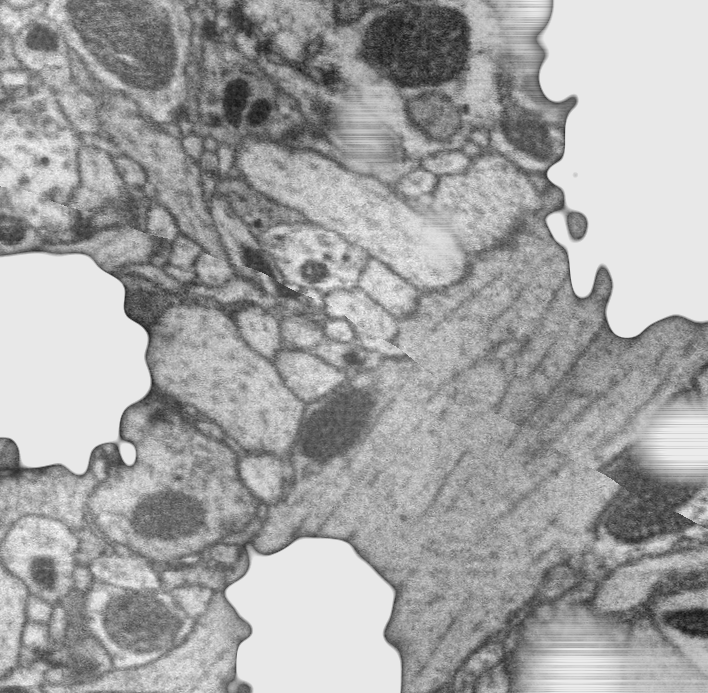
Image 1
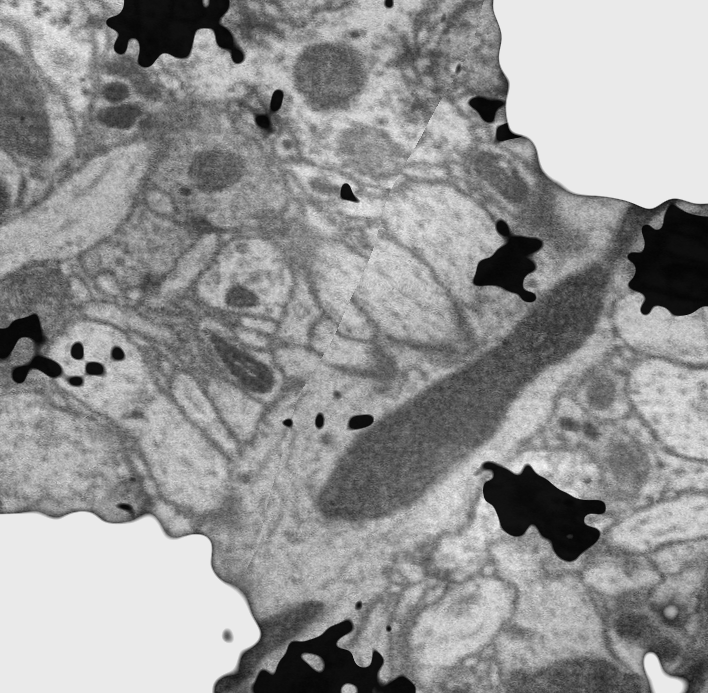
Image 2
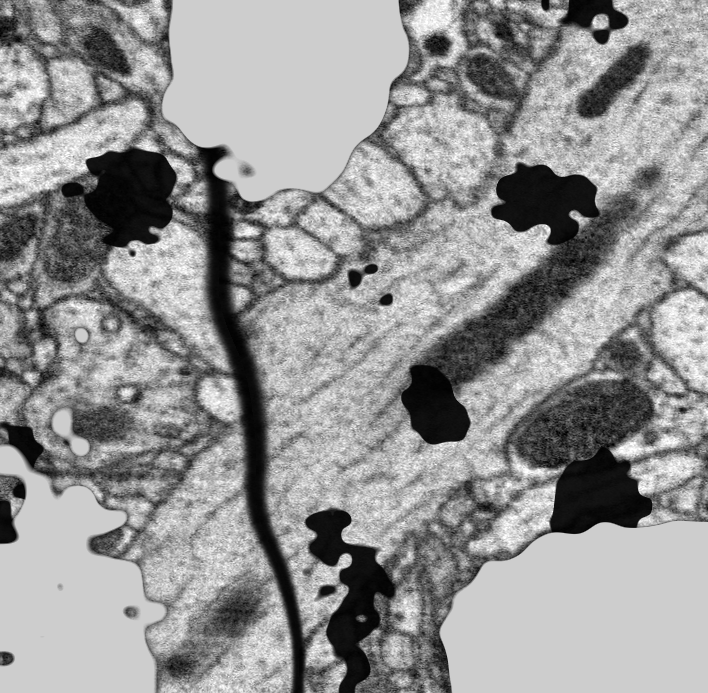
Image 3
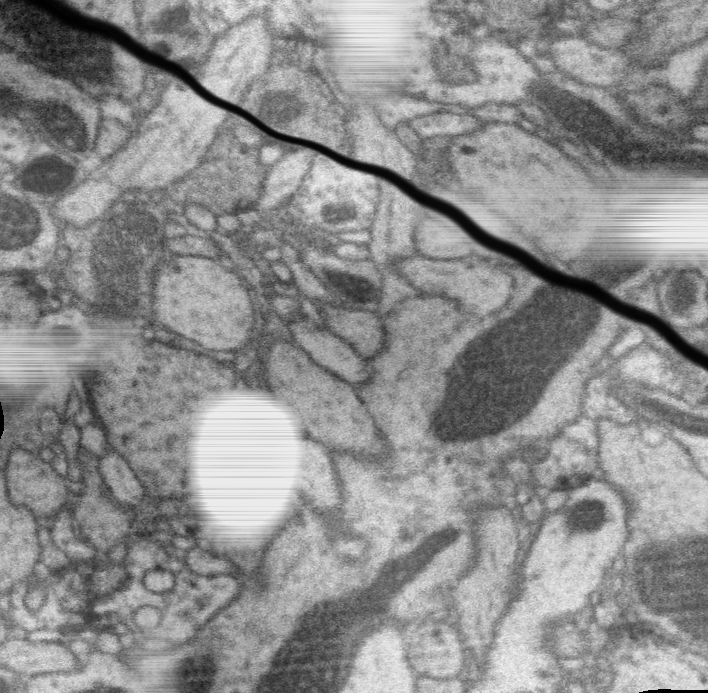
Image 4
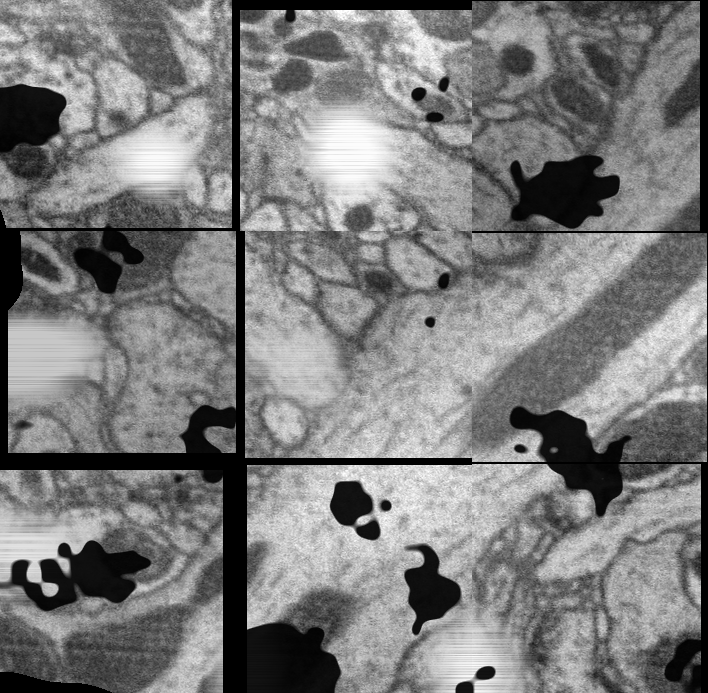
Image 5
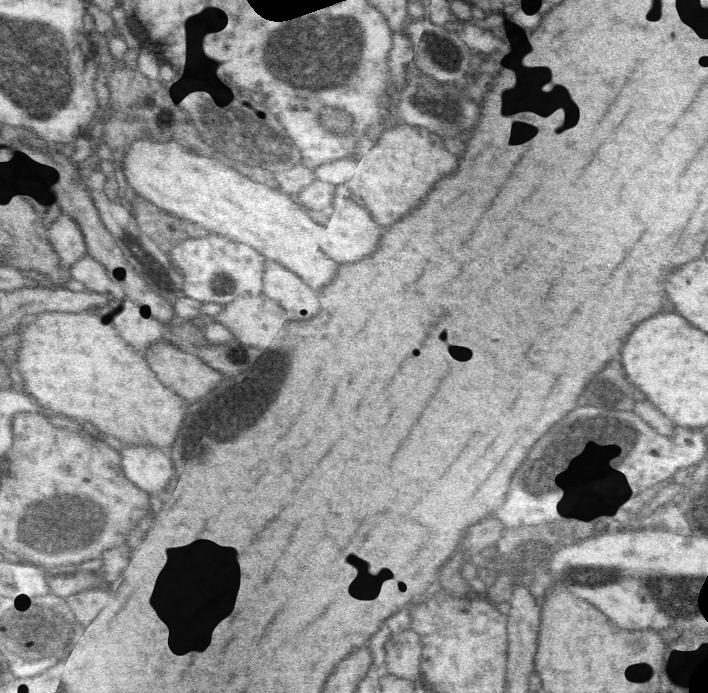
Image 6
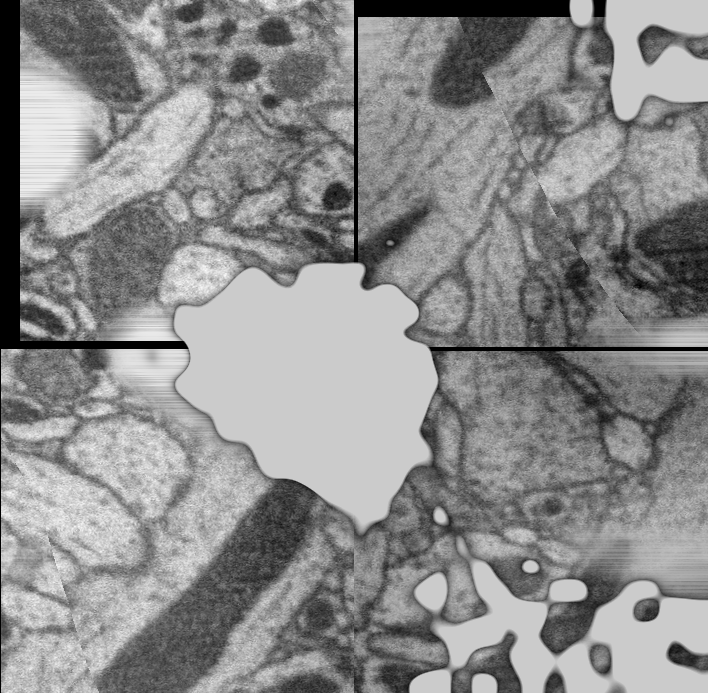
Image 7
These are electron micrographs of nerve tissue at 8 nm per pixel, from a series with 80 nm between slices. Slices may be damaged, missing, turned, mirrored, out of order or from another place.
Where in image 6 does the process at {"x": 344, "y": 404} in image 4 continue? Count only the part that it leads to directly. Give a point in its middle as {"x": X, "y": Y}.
{"x": 74, "y": 363}

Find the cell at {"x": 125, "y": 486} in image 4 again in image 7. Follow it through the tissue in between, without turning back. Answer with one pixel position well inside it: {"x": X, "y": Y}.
{"x": 448, "y": 426}

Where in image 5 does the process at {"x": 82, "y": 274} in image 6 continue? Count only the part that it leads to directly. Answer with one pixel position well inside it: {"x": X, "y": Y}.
{"x": 223, "y": 190}

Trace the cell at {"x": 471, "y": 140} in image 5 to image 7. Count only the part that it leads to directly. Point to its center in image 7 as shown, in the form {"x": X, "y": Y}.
{"x": 54, "y": 427}

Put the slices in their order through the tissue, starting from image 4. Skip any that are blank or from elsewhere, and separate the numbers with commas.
4, 2, 7, 5, 3, 1, 6

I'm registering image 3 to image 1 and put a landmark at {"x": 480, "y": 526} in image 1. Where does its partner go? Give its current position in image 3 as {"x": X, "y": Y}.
{"x": 385, "y": 445}

